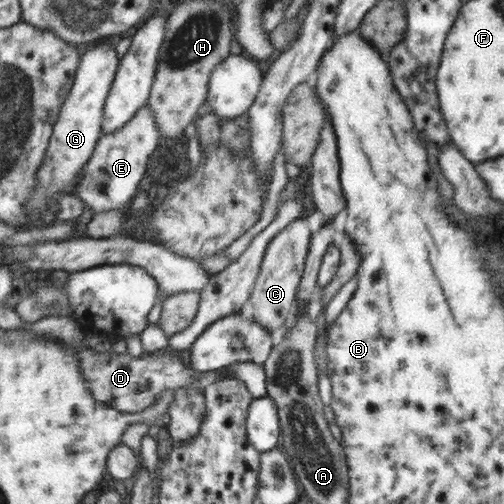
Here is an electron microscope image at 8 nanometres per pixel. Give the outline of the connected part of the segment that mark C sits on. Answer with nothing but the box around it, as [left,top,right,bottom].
[250,217,313,333]

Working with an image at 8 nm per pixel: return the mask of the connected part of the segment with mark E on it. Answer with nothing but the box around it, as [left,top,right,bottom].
[79,106,161,213]

